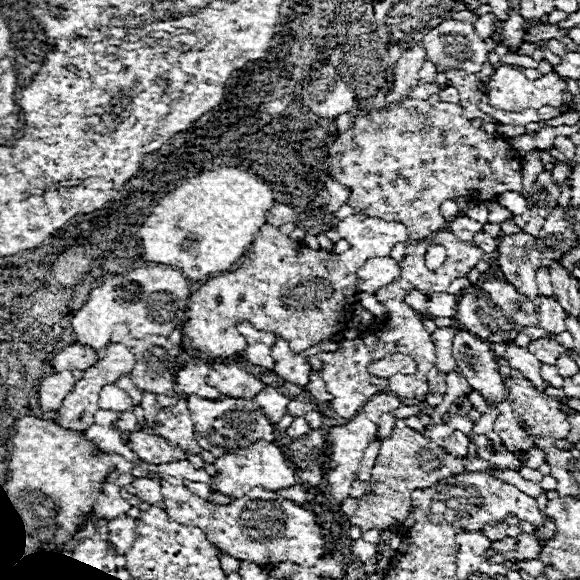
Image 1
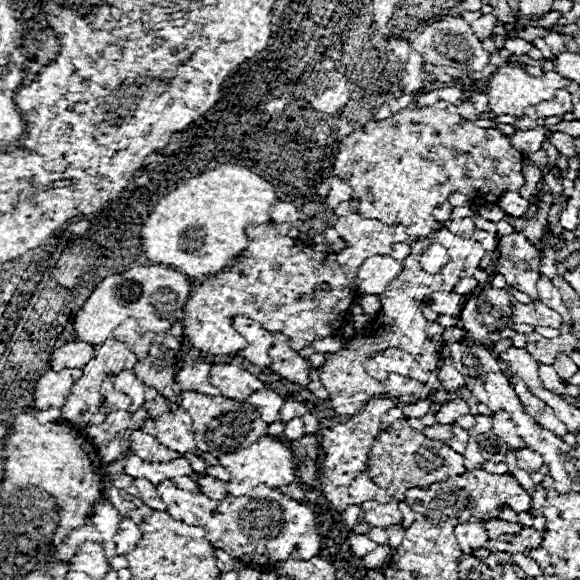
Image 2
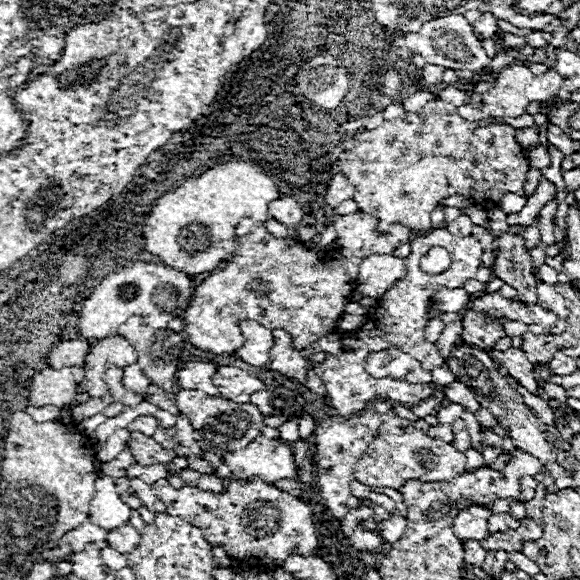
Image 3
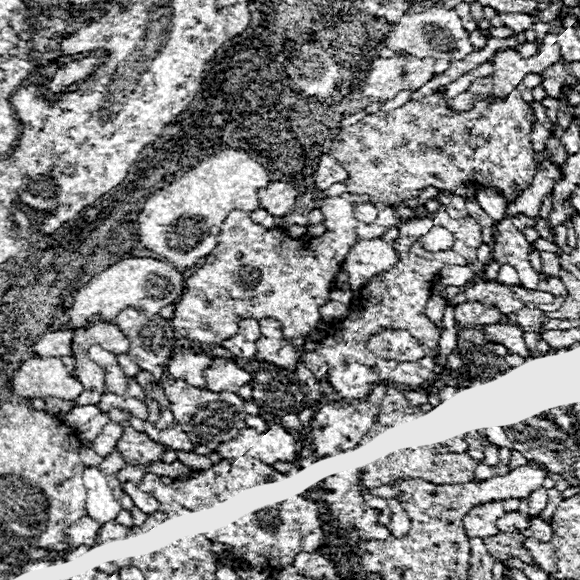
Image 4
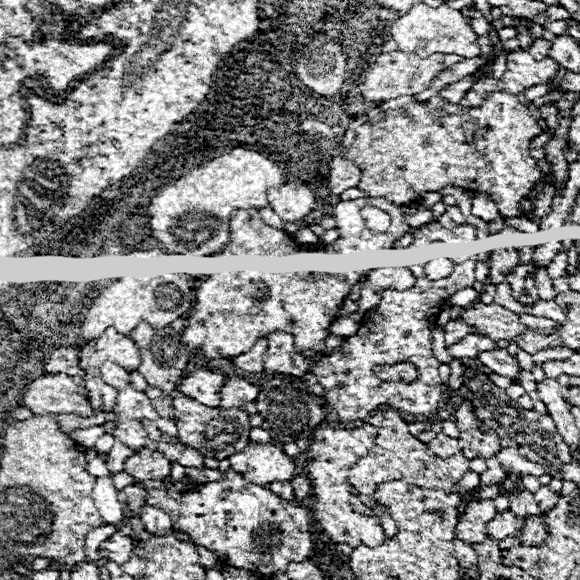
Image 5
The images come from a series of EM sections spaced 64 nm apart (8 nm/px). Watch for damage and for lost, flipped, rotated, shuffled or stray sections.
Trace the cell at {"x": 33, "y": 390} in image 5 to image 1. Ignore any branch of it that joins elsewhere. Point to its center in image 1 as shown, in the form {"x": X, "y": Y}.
{"x": 58, "y": 386}

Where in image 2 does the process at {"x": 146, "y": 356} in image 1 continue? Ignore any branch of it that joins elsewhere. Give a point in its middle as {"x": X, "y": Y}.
{"x": 158, "y": 354}

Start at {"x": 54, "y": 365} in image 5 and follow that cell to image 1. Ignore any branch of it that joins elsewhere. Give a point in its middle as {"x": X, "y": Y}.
{"x": 77, "y": 357}

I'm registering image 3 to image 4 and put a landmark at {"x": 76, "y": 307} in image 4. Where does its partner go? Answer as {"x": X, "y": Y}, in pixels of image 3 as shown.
{"x": 86, "y": 314}

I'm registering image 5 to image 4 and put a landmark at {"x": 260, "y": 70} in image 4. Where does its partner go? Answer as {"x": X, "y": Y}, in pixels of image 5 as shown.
{"x": 271, "y": 76}

